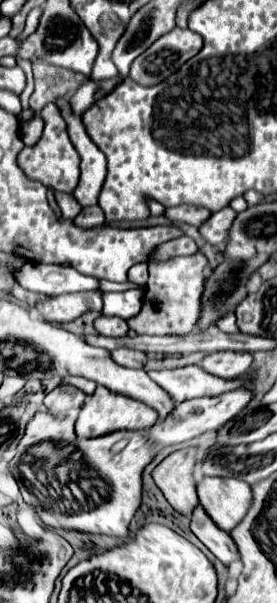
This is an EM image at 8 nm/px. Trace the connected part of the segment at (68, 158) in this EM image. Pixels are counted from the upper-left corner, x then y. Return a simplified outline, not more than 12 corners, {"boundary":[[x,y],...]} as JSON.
{"boundary":[[47,105],[43,137],[17,163],[29,179],[73,193],[80,157]]}

